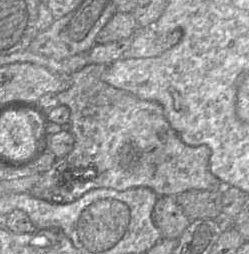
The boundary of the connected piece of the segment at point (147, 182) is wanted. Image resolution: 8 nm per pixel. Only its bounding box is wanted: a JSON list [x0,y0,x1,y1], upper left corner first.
[29,64,226,204]

